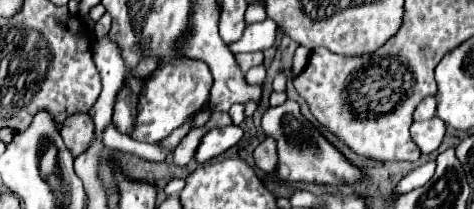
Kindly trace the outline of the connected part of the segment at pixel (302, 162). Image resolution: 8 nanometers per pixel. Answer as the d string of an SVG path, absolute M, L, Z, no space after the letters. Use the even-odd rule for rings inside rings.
M287 100L283 106L270 107L263 114L263 132L277 142L277 170L275 176L283 182L315 182L323 186L357 184L365 178L363 170L351 164L319 130L305 120L295 100Z

